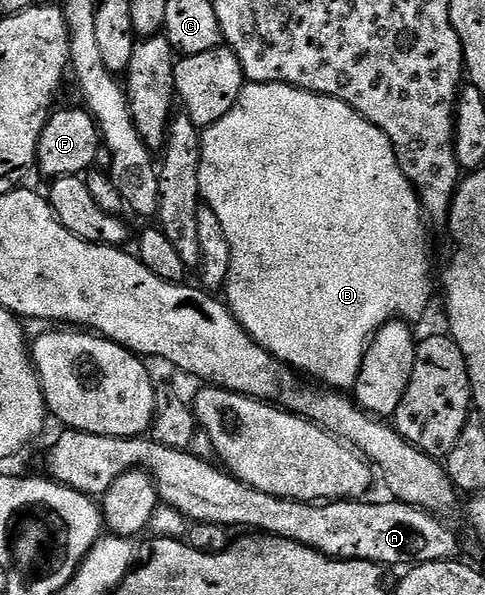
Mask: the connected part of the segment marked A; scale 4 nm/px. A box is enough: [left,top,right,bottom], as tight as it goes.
[45,429,454,567]

